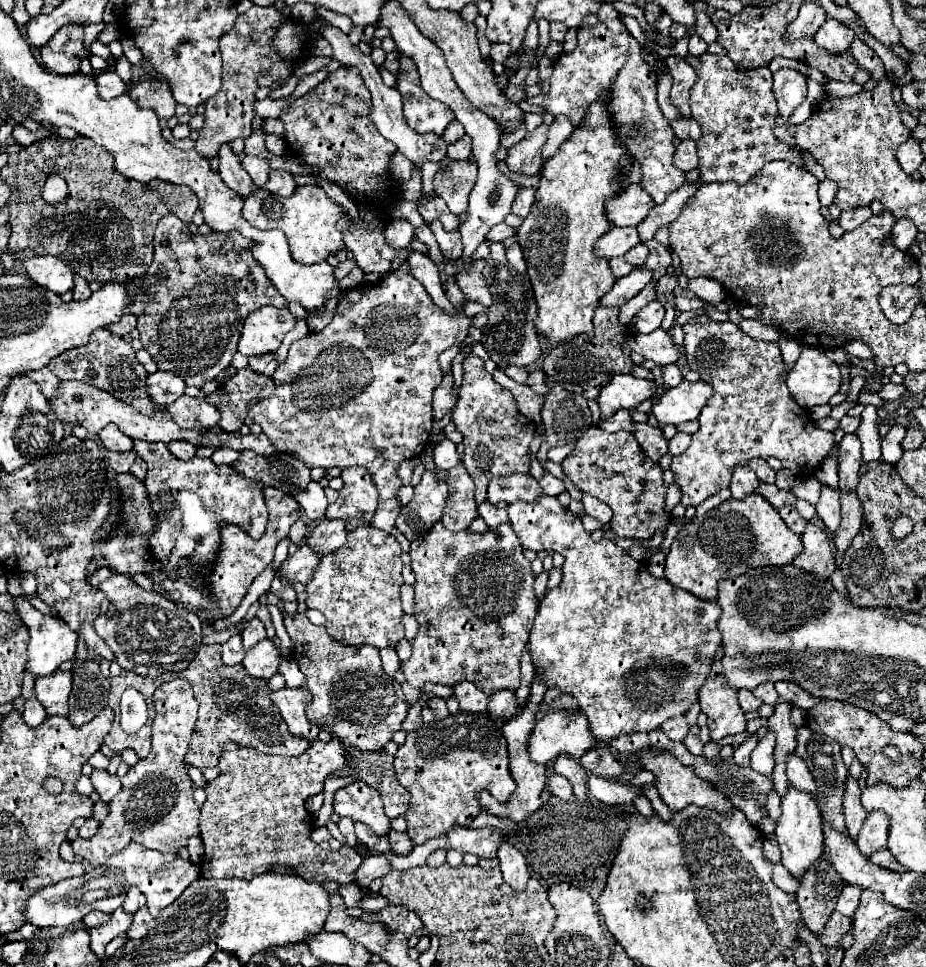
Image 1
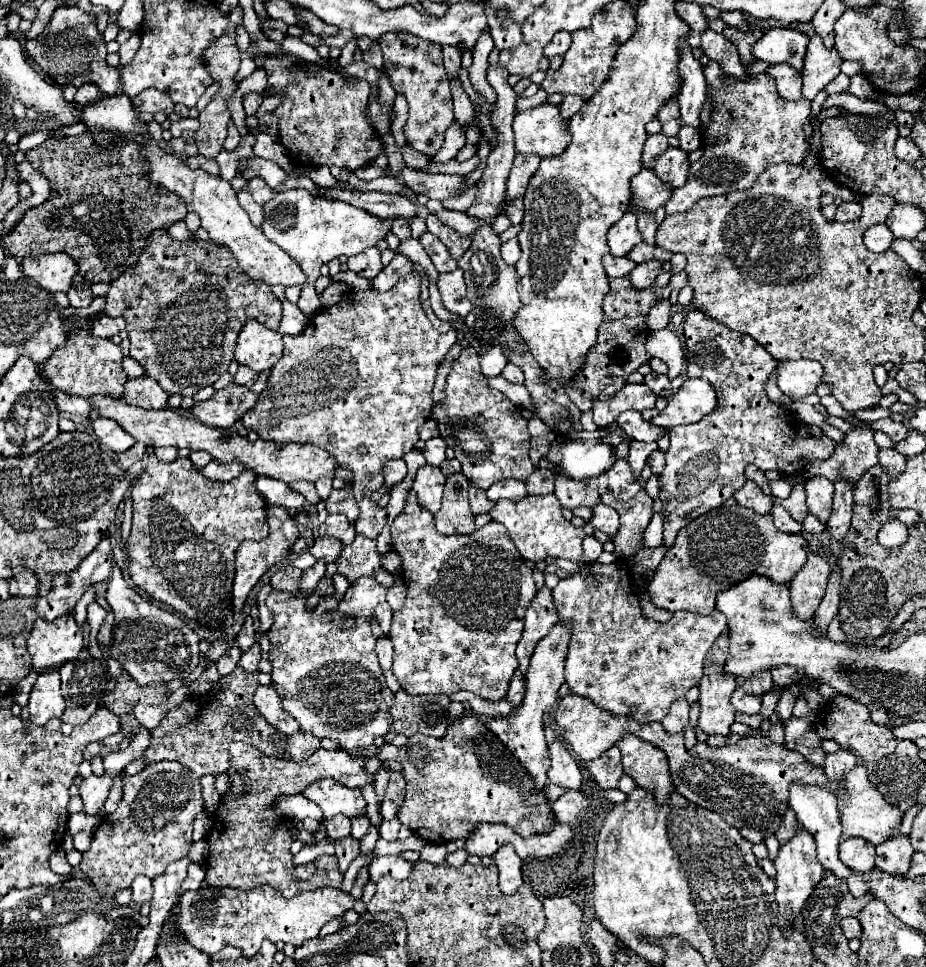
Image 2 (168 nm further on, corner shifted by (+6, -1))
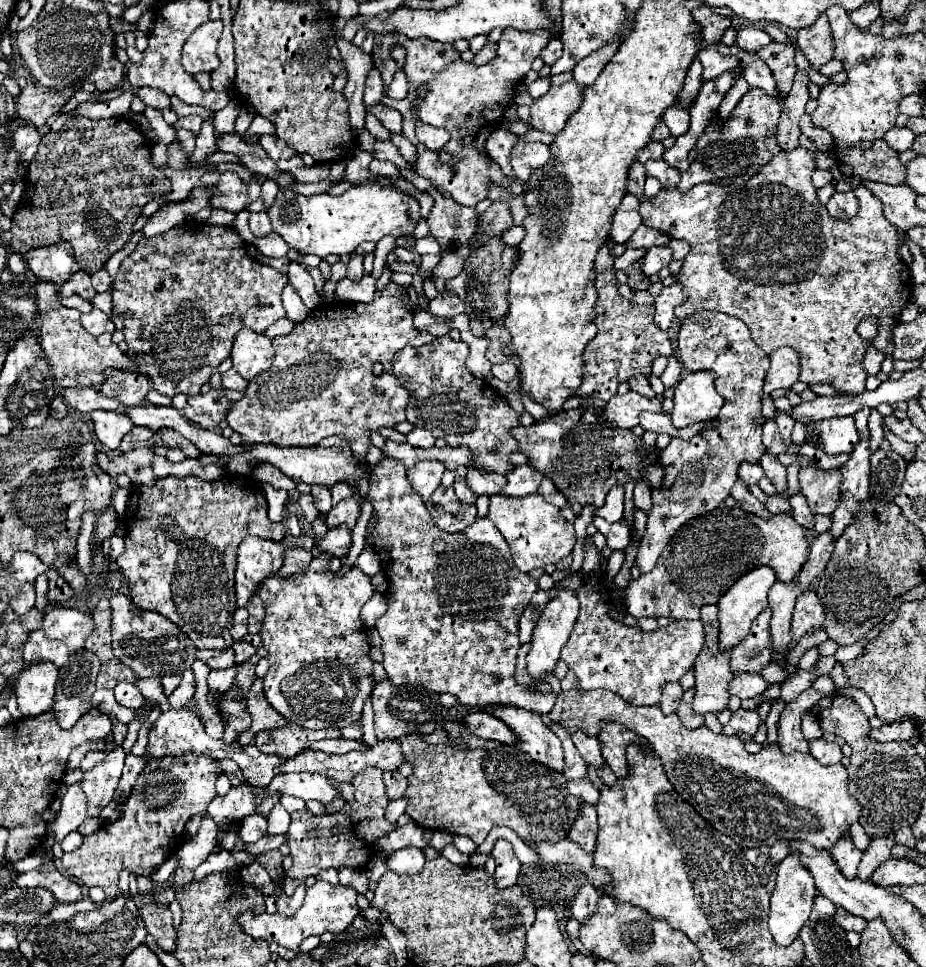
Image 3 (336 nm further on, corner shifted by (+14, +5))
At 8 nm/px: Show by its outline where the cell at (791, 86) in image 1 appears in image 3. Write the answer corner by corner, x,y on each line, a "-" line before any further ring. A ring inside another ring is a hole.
770,42
768,46
760,48
756,52
772,70
778,90
782,94
788,94
788,90
792,88
794,82
794,74
796,74
796,64
794,64
794,54
796,48
792,44
780,44
780,42

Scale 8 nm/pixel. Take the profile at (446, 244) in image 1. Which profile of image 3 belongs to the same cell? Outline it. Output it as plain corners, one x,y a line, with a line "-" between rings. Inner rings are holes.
434,188
428,190
428,194
434,198
434,208
428,216
428,226
430,226
430,234
438,240
440,248
442,248
442,260
440,264
434,268
434,278
436,278
436,288
440,290
444,286
446,280
458,276
462,272
462,266
464,266
464,260
468,258
468,242
470,238
474,236
476,232
476,226
478,226
478,214
474,208
466,208
466,206
460,206
458,202
450,200
450,198
444,198
442,194
438,194

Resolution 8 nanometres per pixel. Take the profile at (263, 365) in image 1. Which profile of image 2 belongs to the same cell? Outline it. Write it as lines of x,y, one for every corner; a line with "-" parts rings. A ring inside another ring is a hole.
240,366
238,372
236,372
236,376
234,376
234,382
242,384
246,388
252,388
256,380
258,380
258,372
254,372
252,368
246,368
246,366

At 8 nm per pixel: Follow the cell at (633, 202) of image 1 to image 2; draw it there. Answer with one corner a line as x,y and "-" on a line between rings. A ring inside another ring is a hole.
642,168
642,172
632,178
632,200
628,210
636,214
652,214
668,202
670,194
672,190
660,182
652,170

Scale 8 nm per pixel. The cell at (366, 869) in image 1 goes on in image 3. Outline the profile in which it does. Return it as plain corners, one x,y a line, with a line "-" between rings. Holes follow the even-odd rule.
414,846
392,852
388,858
388,870
396,874
420,874
420,870
424,870
424,864
426,864
424,852

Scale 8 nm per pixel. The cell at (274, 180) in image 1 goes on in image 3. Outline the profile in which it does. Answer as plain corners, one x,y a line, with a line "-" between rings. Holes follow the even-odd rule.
226,172
216,182
216,194
210,200
212,208
222,208
230,212
244,210
248,200
248,186
236,176
236,172

